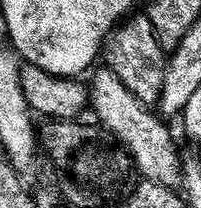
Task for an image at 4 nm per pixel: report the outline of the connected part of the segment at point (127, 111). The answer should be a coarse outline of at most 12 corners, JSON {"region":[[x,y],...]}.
{"region":[[107,67],[93,77],[96,120],[144,180],[181,185],[168,124]]}

